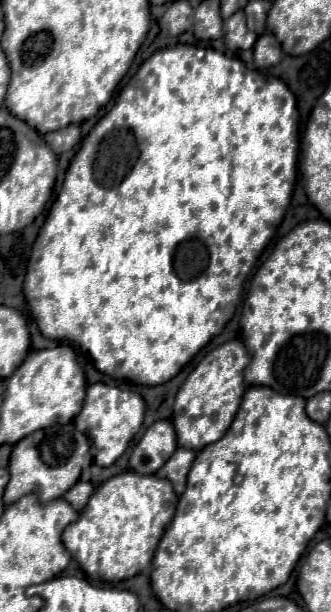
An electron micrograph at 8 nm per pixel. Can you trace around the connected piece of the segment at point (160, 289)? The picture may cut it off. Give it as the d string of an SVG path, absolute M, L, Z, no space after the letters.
M177 44L172 48L162 48L158 52L154 52L140 68L138 72L130 78L130 82L122 88L114 108L104 116L100 118L100 122L90 130L90 134L84 138L80 150L76 152L76 156L72 158L70 166L68 166L68 172L66 172L66 178L64 178L64 184L62 184L62 190L58 194L58 198L54 200L50 212L48 212L48 218L44 222L44 226L40 228L38 236L36 236L36 242L32 246L32 252L30 252L30 260L28 260L28 272L26 272L26 280L24 280L24 296L28 300L28 306L30 306L30 312L32 316L36 318L38 322L38 328L40 332L50 338L50 340L68 340L76 346L80 346L80 350L88 352L96 364L96 368L102 372L102 374L108 374L116 380L130 380L134 384L142 384L142 386L158 386L158 384L164 384L168 380L172 380L216 334L222 332L222 328L226 326L226 322L232 318L234 310L236 310L236 304L240 300L240 292L242 292L242 286L250 274L250 270L254 268L258 256L262 254L262 250L266 248L268 240L272 238L276 226L280 224L288 204L290 204L290 198L292 198L292 190L294 190L294 180L296 180L296 156L298 156L298 128L296 124L299 124L299 114L296 108L296 96L290 92L290 88L274 78L274 76L268 76L268 74L262 74L258 70L248 70L246 64L235 56L224 56L222 52L214 50L214 48L198 48L198 46L190 44Z

